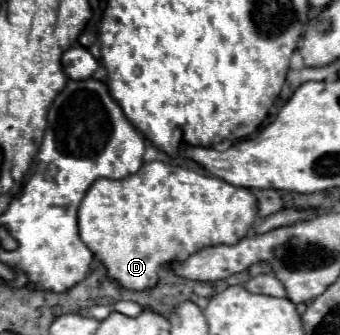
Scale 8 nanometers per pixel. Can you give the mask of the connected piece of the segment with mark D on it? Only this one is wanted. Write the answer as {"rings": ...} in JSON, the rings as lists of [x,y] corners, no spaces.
{"rings":[[[153,161],[145,163],[137,173],[125,179],[97,179],[85,193],[77,217],[81,241],[105,267],[107,277],[117,281],[123,289],[145,291],[159,283],[159,271],[169,269],[169,263],[181,263],[181,259],[187,259],[193,251],[209,245],[239,243],[257,217],[257,199],[245,187],[235,187],[223,179],[183,169],[179,165]]]}

